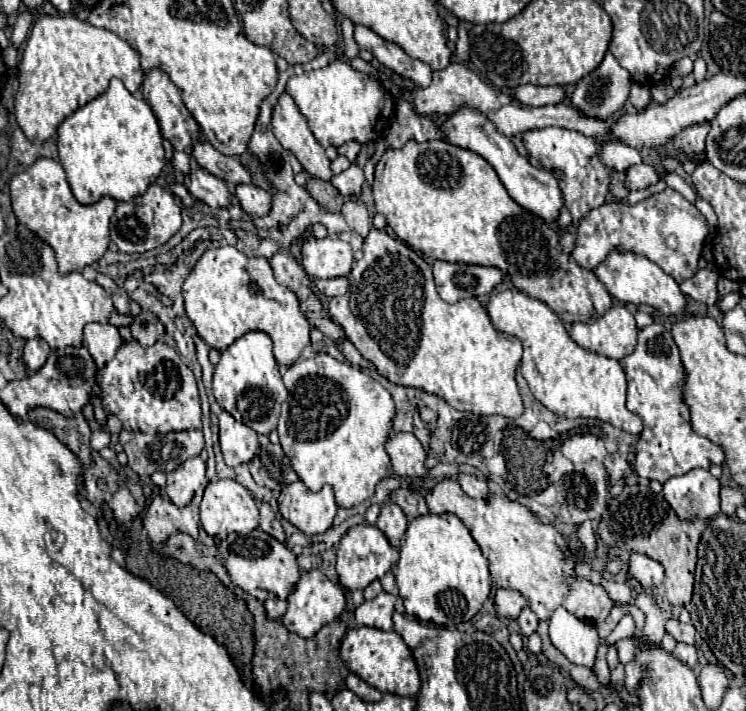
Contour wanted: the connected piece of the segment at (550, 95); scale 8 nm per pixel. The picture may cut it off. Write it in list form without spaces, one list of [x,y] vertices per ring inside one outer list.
[[[522,85],[516,89],[516,99],[524,105],[556,105],[564,99],[564,89],[562,87]]]

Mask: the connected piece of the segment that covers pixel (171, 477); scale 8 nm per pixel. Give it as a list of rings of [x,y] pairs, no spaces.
[[[192,457],[167,474],[164,492],[172,499],[174,505],[186,507],[204,483],[206,483],[206,463],[200,457]]]

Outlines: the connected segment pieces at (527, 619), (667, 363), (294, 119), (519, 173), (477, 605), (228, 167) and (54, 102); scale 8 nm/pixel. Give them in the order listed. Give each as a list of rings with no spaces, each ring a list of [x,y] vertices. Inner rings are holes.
[[[524,609],[522,613],[520,613],[520,617],[518,617],[518,627],[520,627],[520,633],[522,635],[532,635],[534,631],[536,631],[536,627],[538,627],[538,617],[530,611],[530,609]]]
[[[652,323],[638,331],[638,345],[632,355],[622,359],[622,365],[624,365],[626,377],[628,377],[628,409],[632,413],[640,415],[640,419],[644,421],[644,431],[640,433],[638,447],[636,447],[636,461],[634,461],[634,471],[640,477],[656,479],[656,481],[664,483],[666,479],[670,479],[674,475],[684,475],[692,469],[698,469],[698,467],[710,469],[710,465],[724,463],[722,447],[712,443],[706,437],[696,435],[690,425],[690,411],[688,411],[686,403],[682,403],[682,379],[686,379],[686,375],[682,375],[680,351],[678,351],[678,345],[674,343],[670,331],[662,323]]]
[[[282,93],[272,109],[272,131],[282,147],[292,151],[312,177],[324,181],[332,179],[330,161],[322,145],[314,139],[306,117],[298,111],[298,105],[288,93]]]
[[[462,107],[458,113],[454,113],[442,127],[442,131],[446,133],[448,143],[454,143],[458,147],[470,149],[474,153],[478,153],[480,157],[484,157],[494,171],[498,173],[500,181],[504,183],[506,191],[510,193],[510,197],[524,207],[526,211],[538,215],[540,219],[546,219],[546,223],[554,223],[560,215],[560,211],[564,209],[564,197],[558,185],[558,179],[544,171],[544,169],[536,169],[532,167],[512,145],[510,137],[504,137],[498,133],[498,129],[476,109],[466,109]]]
[[[428,513],[412,519],[400,543],[400,559],[392,571],[406,613],[448,629],[470,621],[482,609],[492,585],[488,559],[482,555],[468,527],[452,513]]]
[[[208,141],[206,143],[196,143],[192,157],[200,167],[204,167],[212,175],[216,175],[216,177],[220,177],[228,183],[234,183],[234,185],[252,183],[250,171],[246,171],[246,167],[242,167],[242,163],[238,159],[220,153]]]
[[[64,13],[64,15],[42,15],[42,17],[38,17],[34,21],[30,33],[28,33],[26,47],[24,47],[20,65],[18,65],[20,87],[18,87],[18,93],[14,99],[14,107],[16,107],[16,121],[18,121],[20,129],[24,131],[24,135],[32,143],[42,145],[52,135],[56,135],[58,125],[66,117],[70,117],[76,109],[84,107],[86,103],[90,103],[92,99],[102,95],[108,89],[108,83],[112,77],[122,79],[130,93],[136,93],[144,81],[138,51],[134,51],[124,39],[118,39],[118,35],[114,35],[112,31],[94,27],[88,21],[78,19],[76,15]]]

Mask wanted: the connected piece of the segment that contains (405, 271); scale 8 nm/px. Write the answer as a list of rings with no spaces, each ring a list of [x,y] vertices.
[[[372,227],[364,239],[362,249],[362,259],[356,261],[348,275],[350,289],[346,295],[330,299],[328,313],[336,323],[344,327],[346,337],[368,361],[374,363],[378,373],[396,385],[418,387],[426,393],[438,395],[458,411],[470,411],[476,415],[520,417],[524,413],[524,405],[514,379],[522,357],[520,339],[496,331],[486,307],[476,297],[462,299],[454,305],[442,301],[434,287],[432,267],[404,241],[390,237],[386,229]]]

